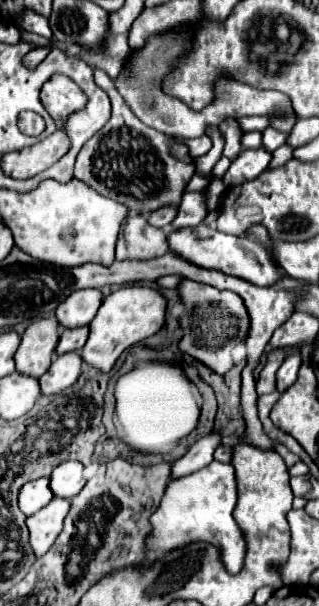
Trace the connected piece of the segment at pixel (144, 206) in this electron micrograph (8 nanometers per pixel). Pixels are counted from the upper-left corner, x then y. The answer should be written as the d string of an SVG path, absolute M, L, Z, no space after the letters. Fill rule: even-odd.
M95 70L93 78L95 78L95 84L101 90L105 90L107 96L111 98L113 114L109 122L101 128L101 132L91 136L83 144L75 164L75 178L89 184L101 196L107 196L139 214L149 214L157 208L171 206L171 204L179 206L185 186L195 174L195 160L211 150L209 136L201 136L195 140L181 140L189 148L189 156L193 160L191 164L187 164L171 156L171 140L173 140L171 136L145 126L131 112L123 96L117 92L113 80L103 70Z

